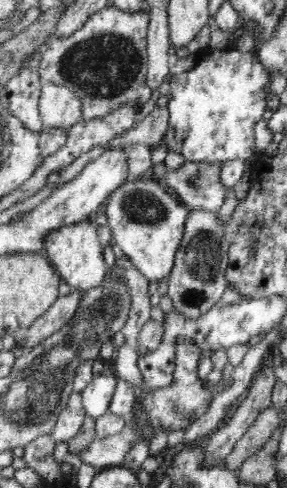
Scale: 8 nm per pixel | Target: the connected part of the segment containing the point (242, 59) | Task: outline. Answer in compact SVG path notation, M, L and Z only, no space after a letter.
M234 44L229 45L227 49L216 50L209 47L199 51L196 54L199 57L197 64L189 70L181 74L172 76L169 81L169 96L167 107L169 110L169 123L167 125L167 131L163 137L163 142L168 145L171 152L179 152L187 161L193 161L194 163L201 164L223 164L224 162L229 162L233 160L246 160L252 159L253 155L256 153L256 137L254 134L254 125L256 121L263 115L263 112L267 110L266 107L266 96L269 94L271 77L262 68L261 62L258 60L258 52L255 49L251 53L241 52L237 50Z

